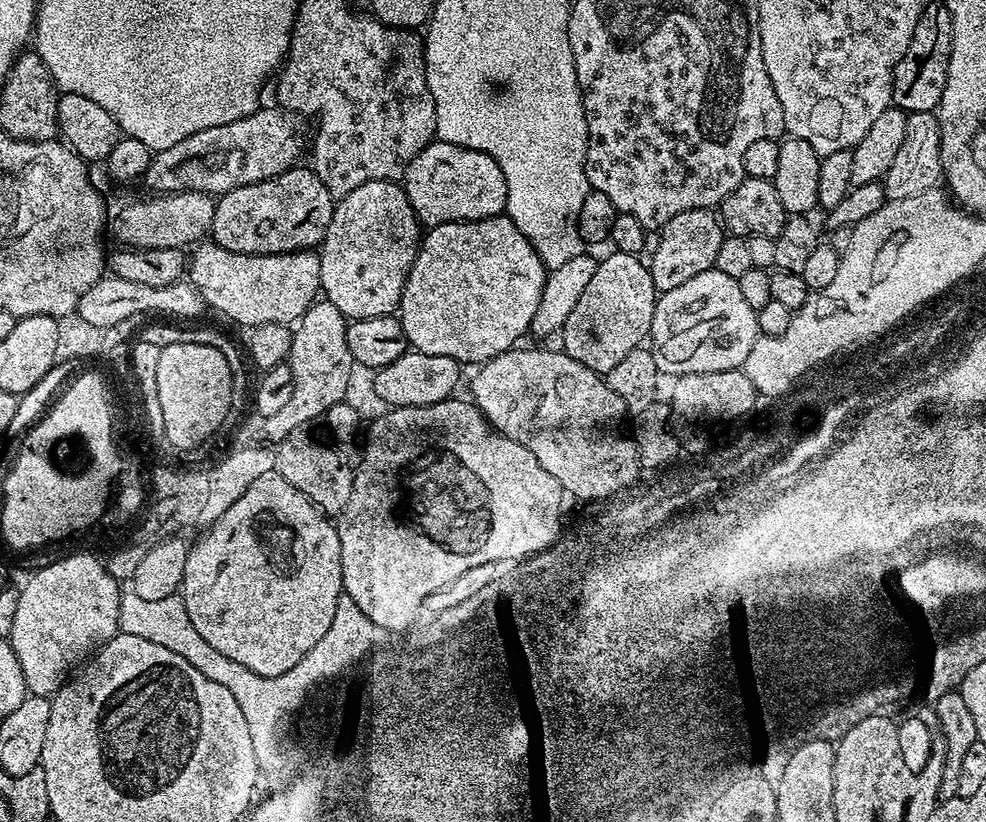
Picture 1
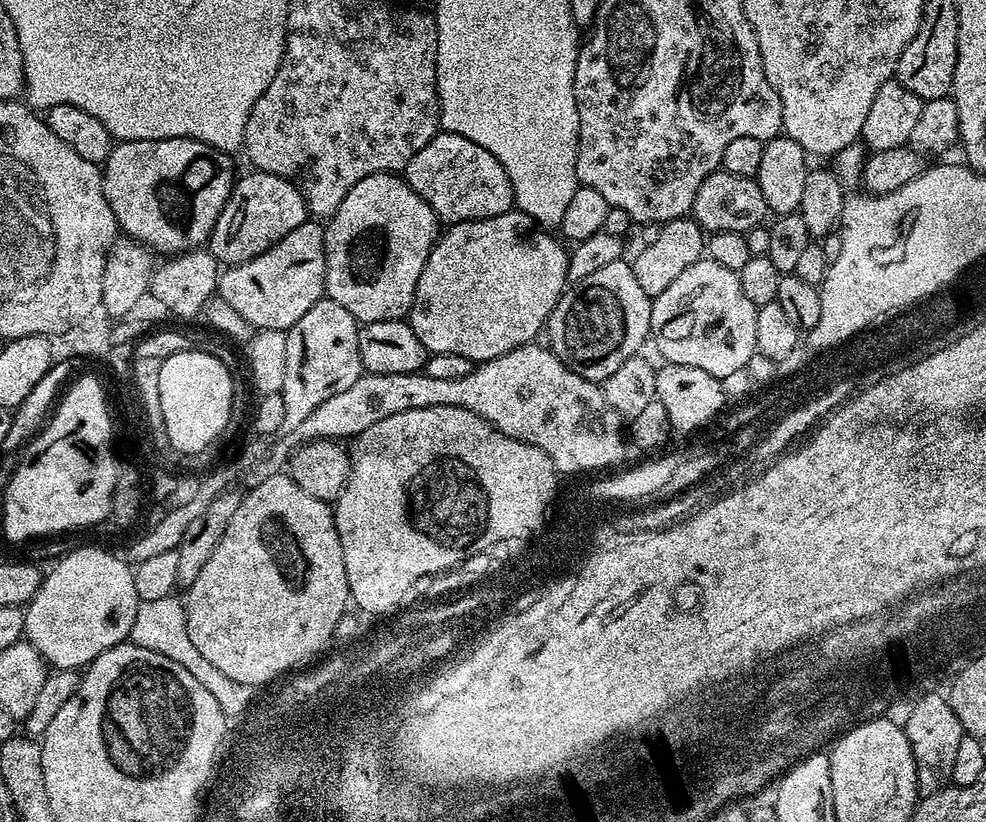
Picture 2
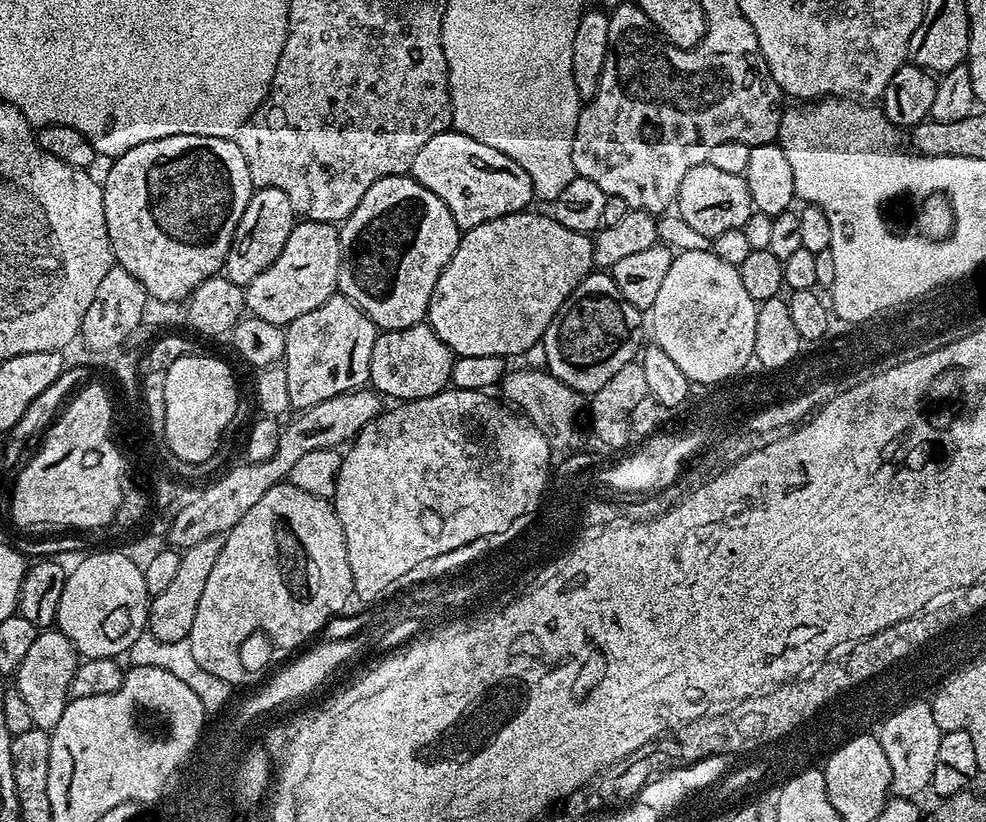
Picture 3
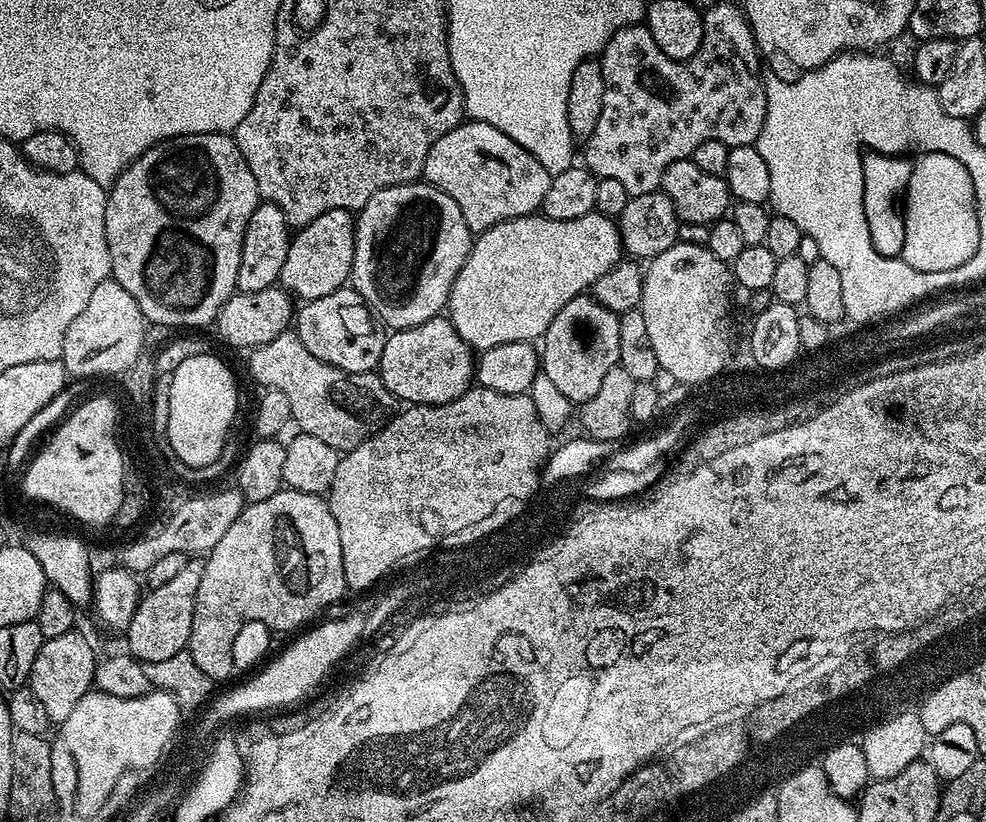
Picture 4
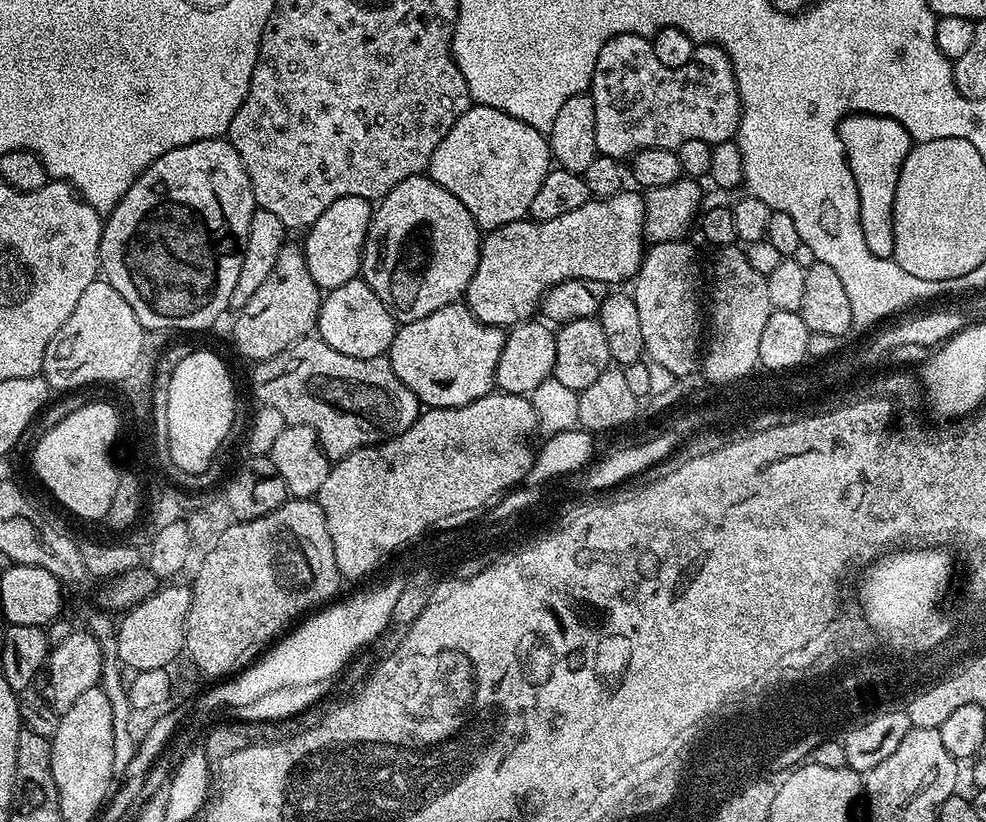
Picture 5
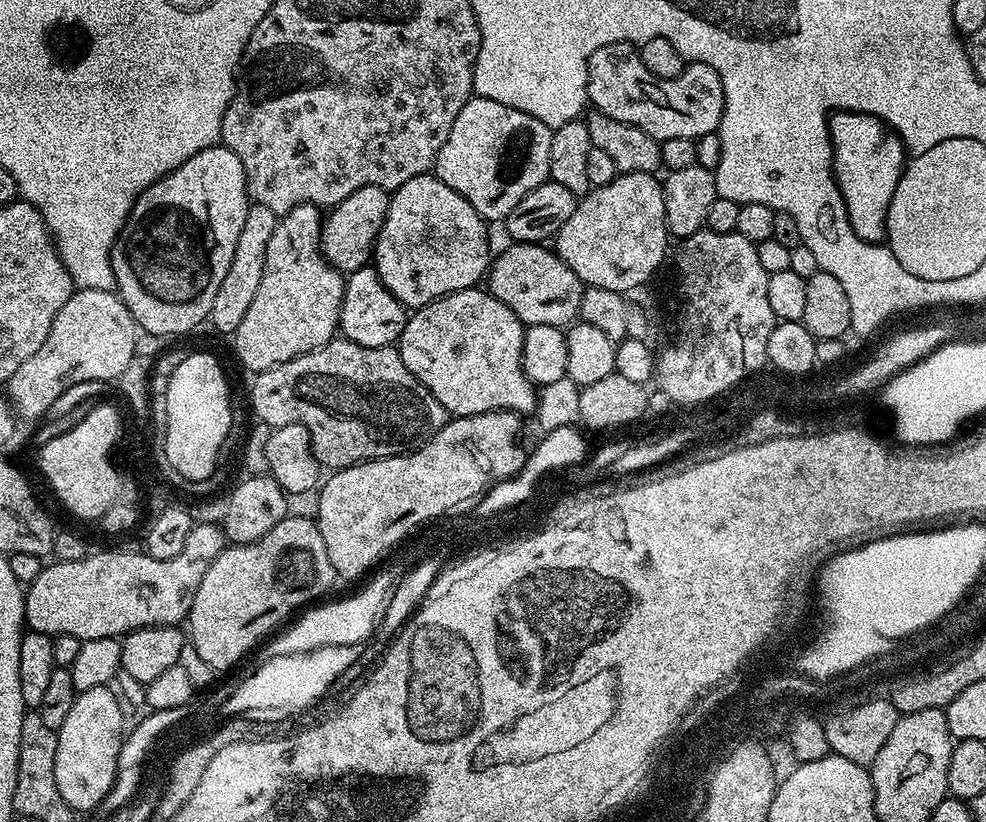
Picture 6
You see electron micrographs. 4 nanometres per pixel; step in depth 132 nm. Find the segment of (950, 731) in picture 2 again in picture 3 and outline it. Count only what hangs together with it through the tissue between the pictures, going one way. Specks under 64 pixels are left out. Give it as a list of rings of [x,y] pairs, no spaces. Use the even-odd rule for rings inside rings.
[[[923,698],[903,704],[895,712],[884,716],[879,728],[878,739],[882,750],[886,750],[886,762],[890,762],[891,791],[900,798],[916,798],[919,792],[927,793],[934,774],[934,762],[938,759],[938,742],[942,735],[938,722],[934,722],[931,703]]]

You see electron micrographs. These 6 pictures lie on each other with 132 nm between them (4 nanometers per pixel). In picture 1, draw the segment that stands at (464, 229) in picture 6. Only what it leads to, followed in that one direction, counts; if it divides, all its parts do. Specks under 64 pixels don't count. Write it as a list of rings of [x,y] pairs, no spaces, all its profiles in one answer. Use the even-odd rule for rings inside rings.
[[[371,180],[362,186],[358,186],[358,190],[350,190],[350,194],[339,197],[338,203],[333,207],[330,226],[324,235],[323,244],[319,245],[318,248],[320,258],[320,292],[322,293],[323,299],[328,300],[334,306],[338,306],[338,310],[349,321],[393,315],[400,307],[402,290],[406,286],[406,278],[412,269],[412,263],[416,257],[416,250],[420,247],[421,239],[422,225],[420,221],[417,220],[414,210],[408,201],[408,196],[404,193],[403,187],[401,187],[399,183],[390,180]]]

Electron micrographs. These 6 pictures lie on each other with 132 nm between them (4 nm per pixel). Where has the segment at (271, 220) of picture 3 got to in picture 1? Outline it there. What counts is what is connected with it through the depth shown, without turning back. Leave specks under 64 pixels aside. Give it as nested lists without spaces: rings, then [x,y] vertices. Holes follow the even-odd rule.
[[[297,166],[281,176],[230,190],[219,197],[210,236],[226,250],[251,256],[312,250],[324,242],[333,207],[334,197],[322,186],[311,167]]]

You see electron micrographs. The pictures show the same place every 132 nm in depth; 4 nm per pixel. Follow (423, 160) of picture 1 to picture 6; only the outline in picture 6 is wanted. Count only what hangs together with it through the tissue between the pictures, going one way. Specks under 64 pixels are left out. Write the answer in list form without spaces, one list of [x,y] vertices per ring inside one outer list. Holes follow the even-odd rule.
[[[473,95],[472,99],[458,110],[458,118],[454,118],[454,126],[450,126],[450,134],[446,142],[442,142],[442,150],[438,150],[434,175],[450,190],[462,194],[474,210],[486,222],[502,222],[534,190],[539,184],[549,179],[550,146],[552,145],[553,129],[547,128],[538,118],[526,114],[522,110],[514,110],[508,103],[494,102],[485,96]]]

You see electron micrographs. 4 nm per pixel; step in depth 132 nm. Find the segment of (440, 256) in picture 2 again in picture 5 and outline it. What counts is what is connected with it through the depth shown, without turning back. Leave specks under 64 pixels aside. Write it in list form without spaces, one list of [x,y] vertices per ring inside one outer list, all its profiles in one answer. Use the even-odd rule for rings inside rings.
[[[625,190],[614,194],[605,200],[598,200],[590,198],[582,206],[578,206],[578,210],[570,210],[570,214],[562,214],[562,218],[550,218],[549,220],[533,220],[525,218],[522,220],[515,220],[501,228],[491,229],[483,237],[480,245],[480,257],[478,258],[478,266],[474,270],[474,278],[470,278],[468,283],[468,290],[466,293],[466,303],[468,309],[473,312],[484,324],[495,324],[497,326],[511,326],[519,324],[531,317],[537,311],[538,305],[548,289],[556,284],[561,284],[567,280],[587,280],[593,285],[601,286],[600,284],[612,284],[608,286],[620,286],[623,280],[631,281],[636,275],[636,271],[640,268],[640,263],[644,260],[644,253],[646,251],[646,241],[644,239],[644,198],[639,191],[631,192]]]

